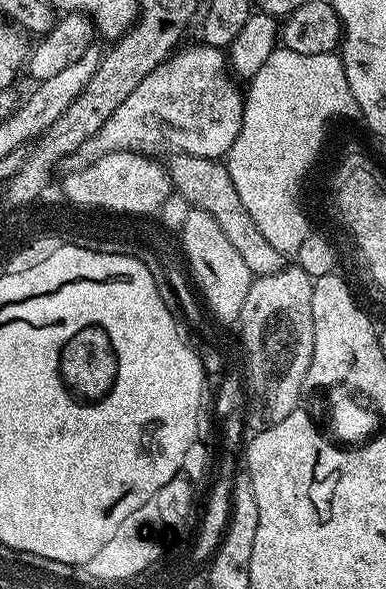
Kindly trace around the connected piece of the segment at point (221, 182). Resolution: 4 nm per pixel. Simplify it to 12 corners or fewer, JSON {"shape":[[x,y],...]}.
{"shape":[[175,153],[170,185],[208,212],[251,274],[284,269],[225,165]]}

